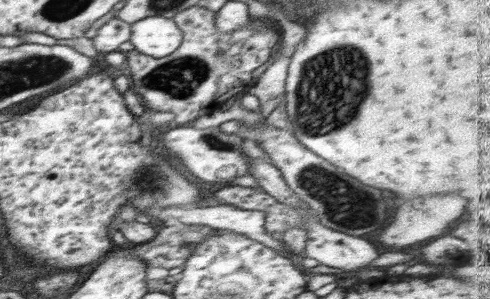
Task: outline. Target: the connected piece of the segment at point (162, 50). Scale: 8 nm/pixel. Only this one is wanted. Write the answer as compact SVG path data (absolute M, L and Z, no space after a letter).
M145 17L131 24L130 43L144 55L161 58L174 53L183 40L182 30L174 18Z

